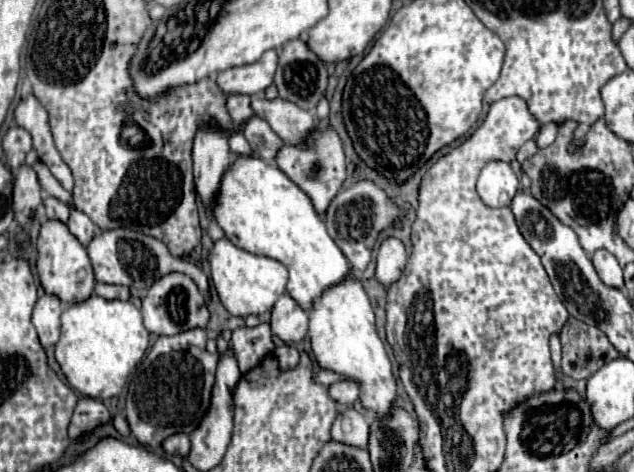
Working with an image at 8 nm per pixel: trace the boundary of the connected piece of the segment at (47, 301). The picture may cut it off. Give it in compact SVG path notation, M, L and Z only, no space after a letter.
M43 294L33 310L33 326L37 328L43 348L53 346L59 340L59 316L63 312L63 302L57 296Z

